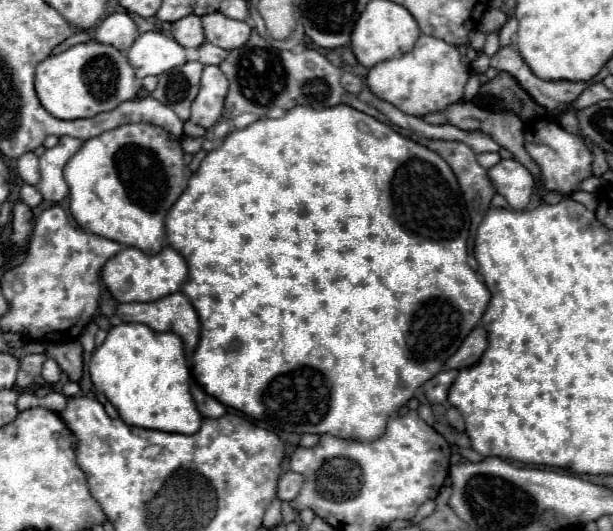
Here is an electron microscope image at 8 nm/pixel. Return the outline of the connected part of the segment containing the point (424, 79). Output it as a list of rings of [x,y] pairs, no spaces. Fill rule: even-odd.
[[[420,35],[410,53],[374,65],[366,75],[366,81],[378,99],[392,103],[408,115],[420,117],[426,113],[444,111],[448,105],[460,101],[468,77],[470,71],[462,65],[460,53],[454,45],[430,35]]]

